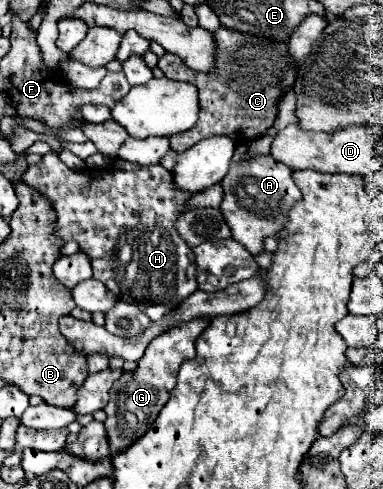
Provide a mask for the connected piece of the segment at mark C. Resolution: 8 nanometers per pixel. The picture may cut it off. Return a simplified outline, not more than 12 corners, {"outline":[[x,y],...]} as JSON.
{"outline":[[224,26],[208,72],[166,52],[158,68],[200,94],[184,152],[208,136],[272,128],[298,66],[286,42]]}

